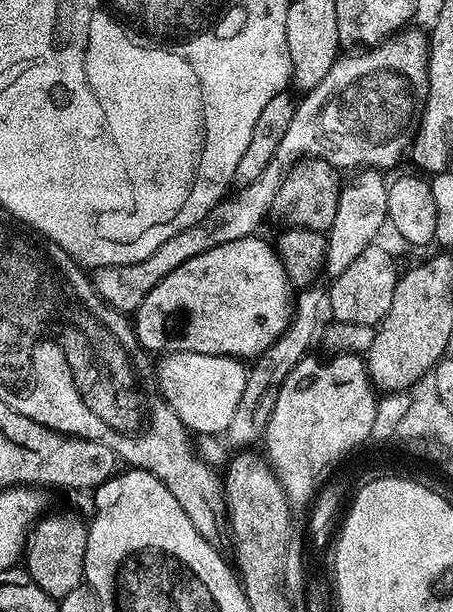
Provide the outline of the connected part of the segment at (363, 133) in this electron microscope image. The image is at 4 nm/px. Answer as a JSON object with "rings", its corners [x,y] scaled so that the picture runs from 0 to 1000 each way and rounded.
{"rings":[[[890,47],[885,52],[859,60],[848,69],[834,70],[830,75],[792,80],[788,85],[773,85],[762,92],[748,93],[733,105],[733,111],[724,111],[724,124],[715,124],[715,131],[706,131],[706,137],[698,137],[698,144],[673,149],[669,167],[660,165],[649,175],[649,188],[645,190],[645,203],[636,203],[636,216],[627,216],[627,229],[618,229],[618,242],[609,242],[609,248],[600,255],[600,261],[592,261],[592,275],[583,275],[583,281],[574,281],[574,288],[565,288],[565,294],[556,294],[556,301],[532,306],[514,320],[514,317],[481,332],[477,340],[468,340],[468,346],[459,346],[459,353],[450,353],[450,359],[442,359],[442,366],[424,366],[424,373],[406,373],[406,379],[389,379],[389,386],[380,386],[373,392],[362,392],[362,399],[353,399],[353,405],[344,405],[344,412],[336,412],[336,418],[327,418],[327,425],[309,425],[300,431],[274,431],[272,435],[219,435],[205,443],[203,459],[208,474],[216,479],[216,485],[225,489],[234,498],[245,500],[263,510],[302,508],[305,498],[318,490],[318,484],[327,484],[327,477],[336,477],[336,471],[344,471],[344,464],[353,464],[353,458],[362,458],[362,451],[371,451],[371,444],[389,444],[389,438],[397,438],[397,431],[406,431],[406,425],[424,425],[424,418],[442,418],[442,412],[459,412],[459,405],[477,405],[486,399],[506,399],[512,392],[530,392],[532,389],[554,387],[563,381],[561,376],[576,366],[578,359],[587,359],[600,327],[609,320],[609,314],[618,314],[618,301],[631,292],[631,283],[640,279],[640,273],[651,265],[682,255],[687,258],[711,258],[733,270],[762,275],[762,271],[781,271],[779,275],[823,275],[837,281],[852,281],[859,271],[876,268],[885,258],[903,247],[905,234],[914,230],[914,222],[923,216],[923,203],[932,196],[932,180],[940,173],[940,158],[945,157],[945,105],[949,103],[949,78],[945,62],[938,54],[932,56],[923,49]]]}

